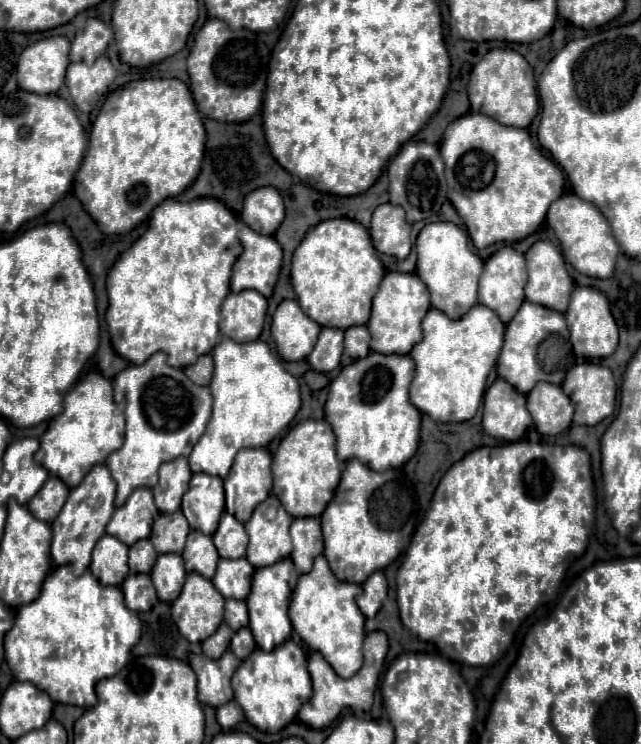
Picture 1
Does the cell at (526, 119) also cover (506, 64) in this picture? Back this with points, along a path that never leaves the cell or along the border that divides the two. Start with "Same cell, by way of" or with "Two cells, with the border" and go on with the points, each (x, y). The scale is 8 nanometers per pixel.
Same cell, by way of (518, 112)

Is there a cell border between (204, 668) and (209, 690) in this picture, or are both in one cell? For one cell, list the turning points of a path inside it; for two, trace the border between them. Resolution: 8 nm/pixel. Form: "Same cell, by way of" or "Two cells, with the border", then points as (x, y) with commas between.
Same cell, by way of (210, 671), (213, 686)

